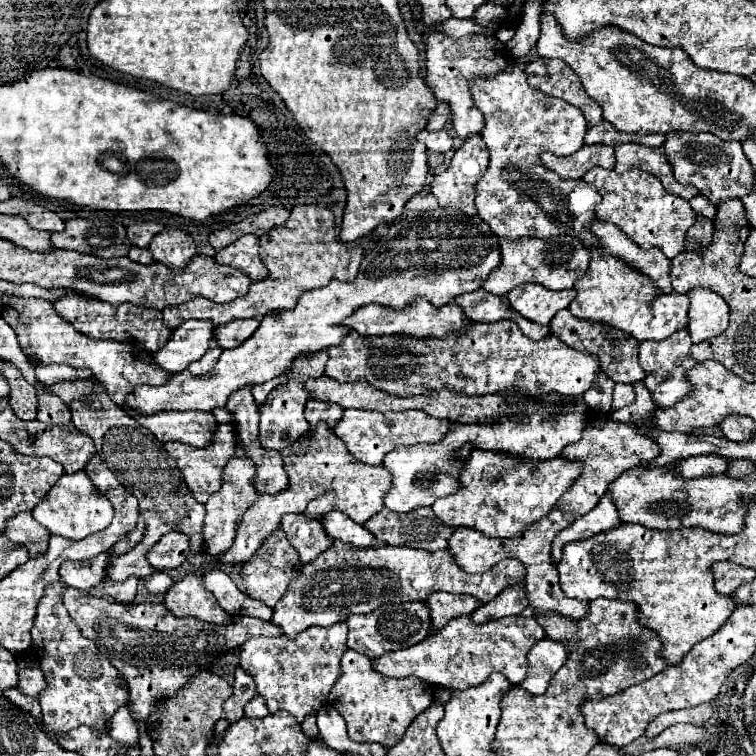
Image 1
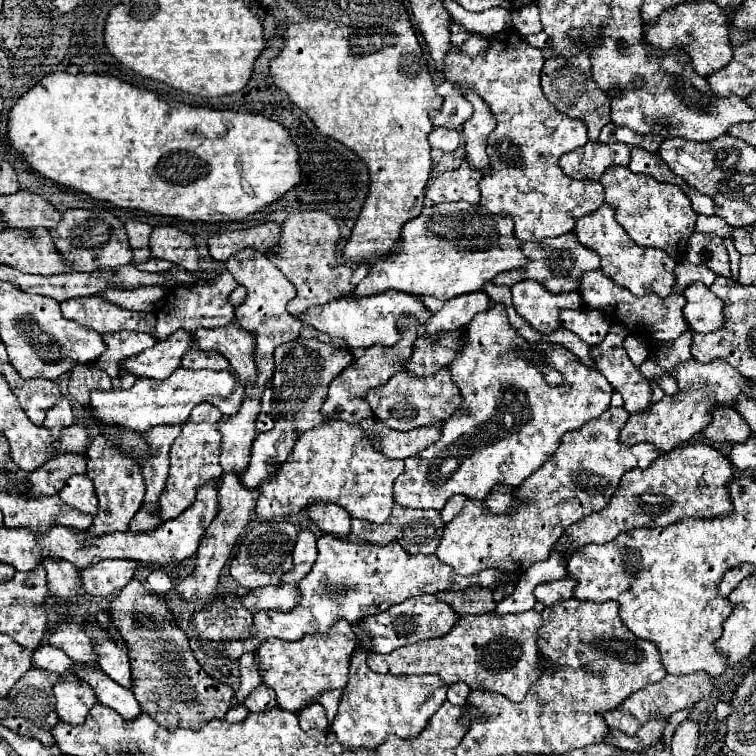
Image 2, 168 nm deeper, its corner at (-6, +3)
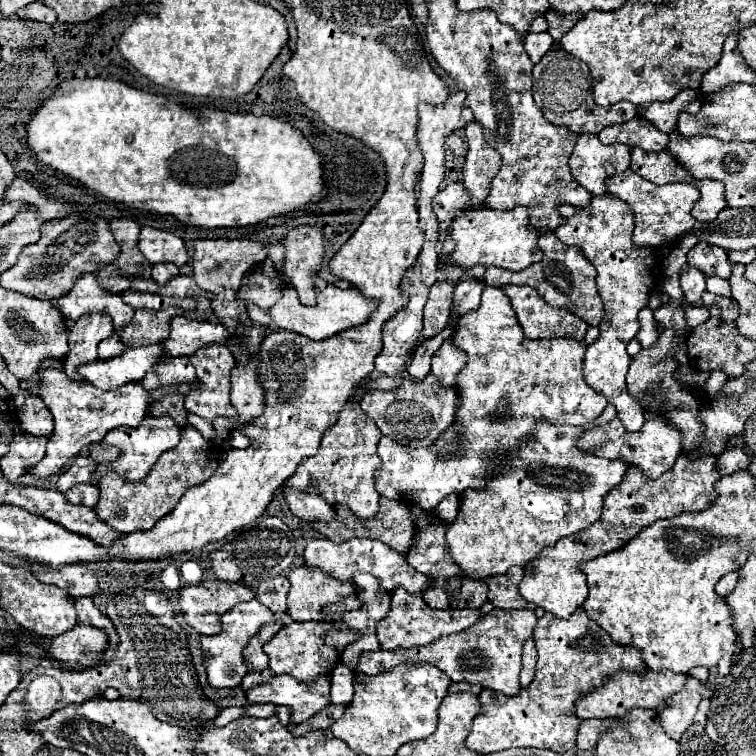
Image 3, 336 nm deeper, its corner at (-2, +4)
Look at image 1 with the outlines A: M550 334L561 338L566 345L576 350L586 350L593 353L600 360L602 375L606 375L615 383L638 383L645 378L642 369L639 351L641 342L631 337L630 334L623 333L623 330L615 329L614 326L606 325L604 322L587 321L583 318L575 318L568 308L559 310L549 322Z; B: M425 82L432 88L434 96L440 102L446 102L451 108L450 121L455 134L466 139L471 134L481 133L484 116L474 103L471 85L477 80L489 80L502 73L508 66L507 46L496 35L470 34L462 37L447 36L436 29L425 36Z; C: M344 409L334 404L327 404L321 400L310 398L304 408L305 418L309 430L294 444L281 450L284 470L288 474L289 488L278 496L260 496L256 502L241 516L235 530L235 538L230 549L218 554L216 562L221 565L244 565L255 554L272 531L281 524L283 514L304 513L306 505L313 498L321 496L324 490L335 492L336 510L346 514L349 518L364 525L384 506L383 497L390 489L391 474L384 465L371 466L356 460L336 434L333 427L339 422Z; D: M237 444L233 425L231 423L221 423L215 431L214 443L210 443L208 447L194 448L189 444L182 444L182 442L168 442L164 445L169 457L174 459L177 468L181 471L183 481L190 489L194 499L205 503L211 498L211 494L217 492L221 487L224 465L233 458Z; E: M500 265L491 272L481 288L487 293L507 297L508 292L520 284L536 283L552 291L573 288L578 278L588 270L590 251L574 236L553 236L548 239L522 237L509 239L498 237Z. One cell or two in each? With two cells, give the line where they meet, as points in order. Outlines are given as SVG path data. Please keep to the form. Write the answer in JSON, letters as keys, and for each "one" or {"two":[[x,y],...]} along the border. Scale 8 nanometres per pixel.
{"A":"one","B":"one","C":{"two":[[332,429],[324,422],[320,422],[309,436],[306,438],[300,437]]},"D":"one","E":"one"}

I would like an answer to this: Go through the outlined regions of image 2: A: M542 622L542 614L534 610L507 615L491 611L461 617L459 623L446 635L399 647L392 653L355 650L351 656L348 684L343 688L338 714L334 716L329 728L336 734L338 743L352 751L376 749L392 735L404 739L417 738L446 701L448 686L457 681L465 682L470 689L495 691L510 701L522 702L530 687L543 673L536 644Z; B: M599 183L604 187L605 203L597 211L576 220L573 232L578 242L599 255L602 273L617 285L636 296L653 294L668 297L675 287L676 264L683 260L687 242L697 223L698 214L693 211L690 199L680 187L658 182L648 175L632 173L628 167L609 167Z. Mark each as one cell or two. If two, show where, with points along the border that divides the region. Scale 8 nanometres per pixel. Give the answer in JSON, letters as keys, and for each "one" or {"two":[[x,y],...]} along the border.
{"A":{"two":[[369,652],[366,657],[366,663],[375,672],[384,674],[434,673],[449,685]]},"B":{"two":[[605,202],[614,209],[615,220],[633,242],[640,246],[659,248],[676,262]]}}

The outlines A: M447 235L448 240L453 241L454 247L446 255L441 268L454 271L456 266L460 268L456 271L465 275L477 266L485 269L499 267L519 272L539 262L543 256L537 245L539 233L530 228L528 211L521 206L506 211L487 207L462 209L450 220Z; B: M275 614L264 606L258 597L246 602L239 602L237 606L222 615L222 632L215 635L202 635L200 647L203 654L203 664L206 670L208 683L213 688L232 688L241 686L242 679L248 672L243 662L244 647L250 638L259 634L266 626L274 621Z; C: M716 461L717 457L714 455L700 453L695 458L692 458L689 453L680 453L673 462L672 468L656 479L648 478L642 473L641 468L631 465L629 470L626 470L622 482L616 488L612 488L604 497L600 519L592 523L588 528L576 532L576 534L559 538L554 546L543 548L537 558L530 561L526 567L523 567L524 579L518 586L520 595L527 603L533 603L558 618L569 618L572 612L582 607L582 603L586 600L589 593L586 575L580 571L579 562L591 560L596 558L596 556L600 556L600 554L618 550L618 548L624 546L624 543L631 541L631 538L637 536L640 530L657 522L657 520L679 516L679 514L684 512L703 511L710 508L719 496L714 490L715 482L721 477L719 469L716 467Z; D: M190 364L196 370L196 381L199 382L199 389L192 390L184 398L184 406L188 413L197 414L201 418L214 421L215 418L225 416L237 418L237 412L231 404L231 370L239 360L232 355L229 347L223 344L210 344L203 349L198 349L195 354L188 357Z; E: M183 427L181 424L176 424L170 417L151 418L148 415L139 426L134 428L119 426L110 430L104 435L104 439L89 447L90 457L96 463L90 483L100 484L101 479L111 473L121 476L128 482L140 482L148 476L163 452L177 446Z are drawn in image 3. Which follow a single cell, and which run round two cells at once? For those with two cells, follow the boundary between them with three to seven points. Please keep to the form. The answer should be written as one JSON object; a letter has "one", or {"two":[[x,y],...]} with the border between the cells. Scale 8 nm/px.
{"A":"one","B":"one","C":"one","D":"one","E":{"two":[[98,444],[114,446],[119,451],[115,458],[96,463]]}}

